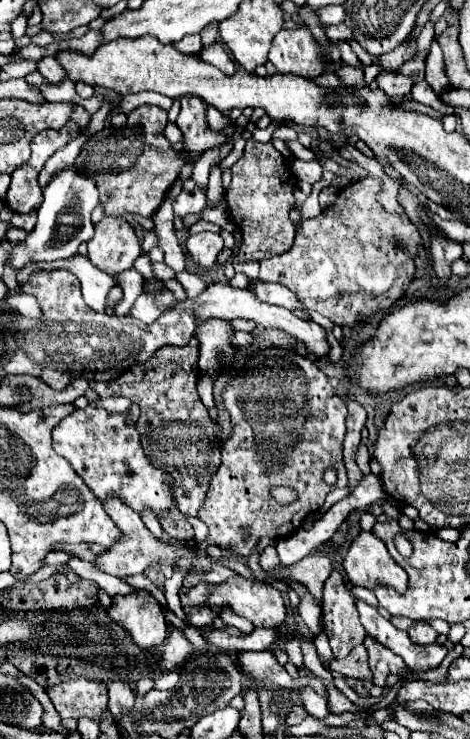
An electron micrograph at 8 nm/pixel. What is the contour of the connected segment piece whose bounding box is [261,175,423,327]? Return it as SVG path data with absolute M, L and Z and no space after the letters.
M371 175L343 187L331 207L303 221L287 253L261 261L261 281L285 285L305 307L319 311L339 327L349 327L373 315L371 311L391 309L413 281L415 257L423 251L423 239L409 217L387 213L375 201L379 189L381 181Z

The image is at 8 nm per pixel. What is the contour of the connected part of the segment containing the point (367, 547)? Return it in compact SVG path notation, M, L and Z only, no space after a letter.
M359 533L359 537L351 543L347 557L345 557L345 573L351 585L365 587L365 589L375 589L375 587L393 587L397 593L405 593L407 589L407 573L393 561L389 555L387 547L383 541L379 541L373 533Z

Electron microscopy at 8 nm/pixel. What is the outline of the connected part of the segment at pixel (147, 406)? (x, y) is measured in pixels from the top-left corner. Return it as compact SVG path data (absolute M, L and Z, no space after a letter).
M193 337L185 347L167 347L155 353L153 359L129 367L121 377L113 381L95 381L89 387L101 397L127 397L139 405L141 417L137 419L137 431L145 457L165 473L181 479L173 483L173 499L183 515L197 517L205 503L209 481L221 465L219 441L215 423L209 417L207 407L197 395L197 339Z

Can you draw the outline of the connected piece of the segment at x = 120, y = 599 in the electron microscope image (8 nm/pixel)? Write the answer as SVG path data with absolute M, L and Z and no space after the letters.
M147 591L115 595L107 615L121 625L141 649L157 647L167 637L167 623L159 601Z

